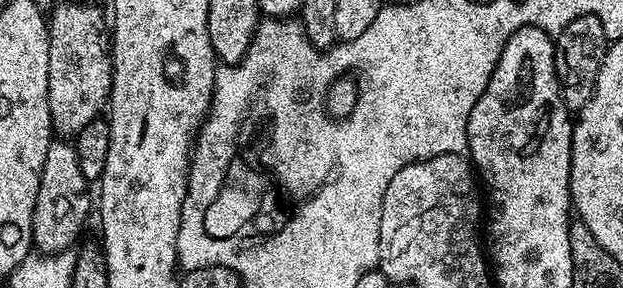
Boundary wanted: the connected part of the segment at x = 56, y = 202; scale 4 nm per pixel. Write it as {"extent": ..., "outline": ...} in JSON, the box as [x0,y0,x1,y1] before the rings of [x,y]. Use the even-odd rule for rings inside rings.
{"extent":[31,138,90,254],"outline":[[[53,138],[46,149],[46,165],[42,165],[42,181],[35,198],[34,221],[31,222],[33,246],[41,254],[56,254],[74,245],[72,243],[79,237],[90,209],[88,187],[90,181],[82,177],[75,146],[63,138]]]}

